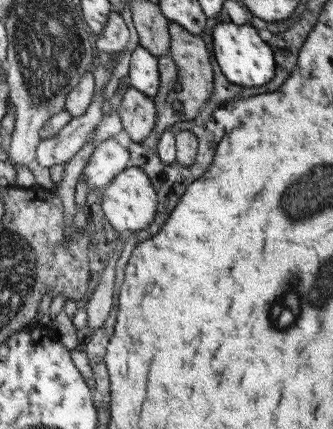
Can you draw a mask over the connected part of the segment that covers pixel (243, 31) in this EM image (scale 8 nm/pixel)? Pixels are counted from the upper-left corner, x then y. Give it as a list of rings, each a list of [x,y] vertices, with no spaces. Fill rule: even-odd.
[[[218,23],[213,30],[213,52],[229,82],[241,86],[263,86],[275,78],[275,56],[267,42],[263,42],[254,26]]]

